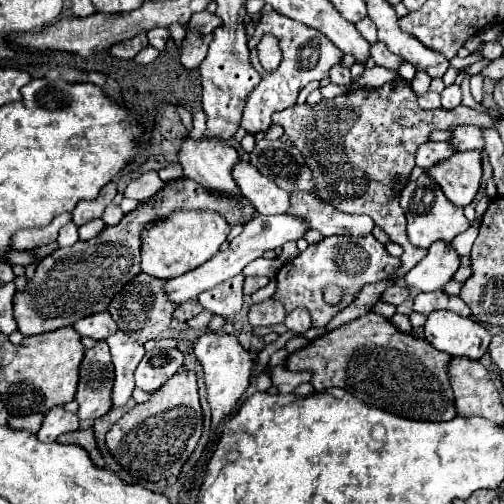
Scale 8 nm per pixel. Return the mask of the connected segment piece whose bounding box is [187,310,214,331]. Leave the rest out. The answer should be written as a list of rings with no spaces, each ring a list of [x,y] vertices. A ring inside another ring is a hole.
[[[203,310],[200,314],[190,319],[187,323],[189,327],[194,330],[202,329],[202,331],[207,329],[209,322],[213,317],[213,313],[208,310]]]

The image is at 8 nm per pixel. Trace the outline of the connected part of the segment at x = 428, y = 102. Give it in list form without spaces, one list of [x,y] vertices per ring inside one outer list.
[[[432,91],[426,92],[426,94],[417,97],[418,104],[422,109],[438,109],[441,108],[440,94]]]

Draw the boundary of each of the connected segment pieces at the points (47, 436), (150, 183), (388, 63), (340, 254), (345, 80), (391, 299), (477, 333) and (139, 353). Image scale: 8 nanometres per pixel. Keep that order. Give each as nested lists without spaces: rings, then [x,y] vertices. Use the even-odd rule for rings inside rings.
[[[58,406],[46,414],[42,428],[38,432],[38,440],[40,442],[54,442],[60,434],[74,432],[74,430],[78,430],[78,416],[74,412],[64,410],[62,406]]]
[[[152,170],[152,172],[142,174],[138,180],[130,182],[130,184],[126,186],[124,196],[135,200],[150,200],[150,198],[154,196],[154,192],[158,192],[162,186],[164,186],[164,184],[162,184],[158,172]]]
[[[376,42],[376,44],[370,48],[370,54],[372,54],[376,66],[382,66],[382,68],[388,68],[388,70],[394,70],[394,72],[396,72],[396,70],[400,68],[400,64],[402,64],[400,56],[392,54],[382,42]]]
[[[370,234],[364,238],[350,238],[350,236],[330,236],[324,238],[318,244],[310,244],[298,258],[292,262],[286,262],[278,278],[278,290],[274,298],[284,302],[286,312],[292,312],[294,308],[308,308],[312,314],[312,326],[322,328],[326,326],[342,308],[346,308],[360,288],[368,282],[380,282],[380,280],[392,280],[396,270],[400,268],[400,258],[394,258],[386,252],[386,248]],[[338,284],[344,288],[344,300],[338,306],[328,306],[322,298],[324,286]]]
[[[342,62],[334,64],[334,68],[330,70],[330,82],[334,82],[334,84],[342,84],[342,86],[348,86],[350,80],[352,80],[350,68],[346,68]]]
[[[396,282],[382,294],[382,300],[388,302],[388,304],[394,304],[394,306],[400,306],[408,298],[408,294],[410,294],[410,290],[404,284]]]
[[[436,310],[428,314],[424,330],[426,340],[450,356],[480,360],[490,344],[490,334],[482,324],[448,310]]]
[[[120,330],[116,334],[112,334],[106,342],[110,346],[112,362],[116,368],[112,402],[114,402],[114,406],[124,406],[132,398],[134,370],[144,356],[144,346],[138,344],[136,340],[130,340],[130,336],[126,336]]]

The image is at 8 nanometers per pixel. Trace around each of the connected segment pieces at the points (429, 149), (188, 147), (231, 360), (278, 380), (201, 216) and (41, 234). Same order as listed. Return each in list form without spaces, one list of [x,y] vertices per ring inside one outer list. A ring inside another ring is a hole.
[[[424,142],[416,152],[416,164],[424,170],[448,160],[454,154],[454,146],[448,142]]]
[[[184,138],[180,148],[184,176],[202,184],[218,196],[242,196],[234,184],[232,170],[238,164],[238,152],[218,138]]]
[[[202,332],[194,344],[194,354],[200,360],[204,368],[204,380],[208,386],[208,402],[212,408],[212,428],[218,428],[218,424],[234,412],[234,406],[244,396],[248,384],[250,384],[250,368],[252,368],[252,356],[248,350],[244,350],[234,334],[228,332]]]
[[[274,366],[268,370],[270,370],[272,382],[280,390],[280,394],[290,394],[298,384],[312,380],[310,372],[290,372],[286,366]]]
[[[182,210],[172,212],[164,220],[150,222],[146,228],[142,228],[142,270],[168,280],[170,276],[182,276],[206,260],[210,260],[220,244],[228,238],[230,224],[214,210]]]
[[[62,214],[62,216],[54,218],[46,228],[24,228],[22,232],[14,234],[14,240],[10,240],[10,248],[12,250],[28,250],[28,248],[52,244],[58,236],[60,226],[64,226],[68,222],[70,222],[70,214]]]

